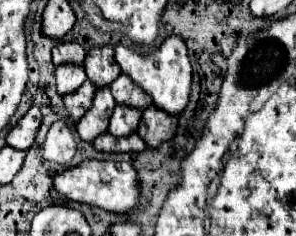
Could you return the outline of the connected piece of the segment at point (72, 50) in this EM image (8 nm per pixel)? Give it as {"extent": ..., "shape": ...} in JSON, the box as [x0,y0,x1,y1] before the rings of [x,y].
{"extent":[52,42,86,64],"shape":[[[60,42],[52,48],[52,62],[58,64],[82,64],[86,50],[78,42]]]}

